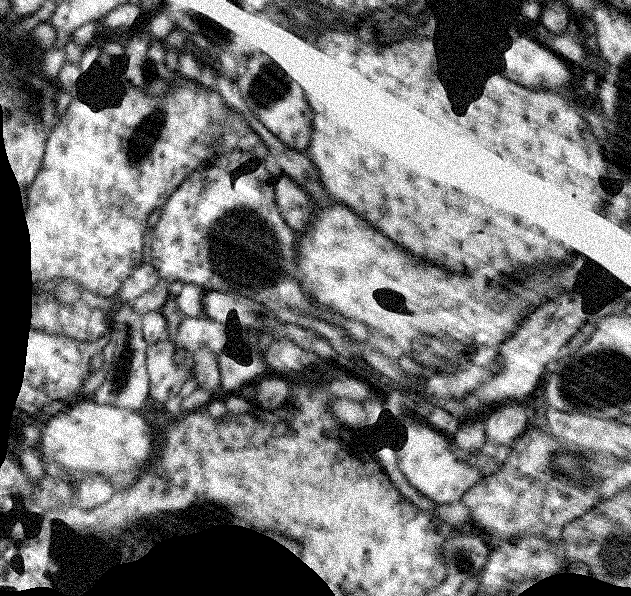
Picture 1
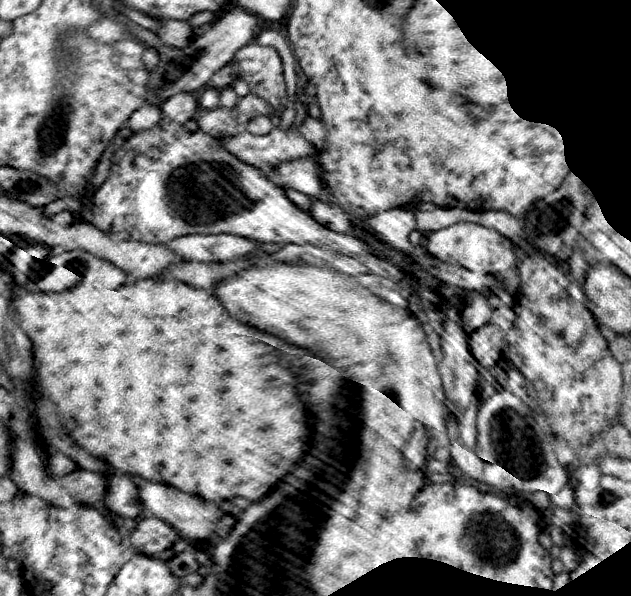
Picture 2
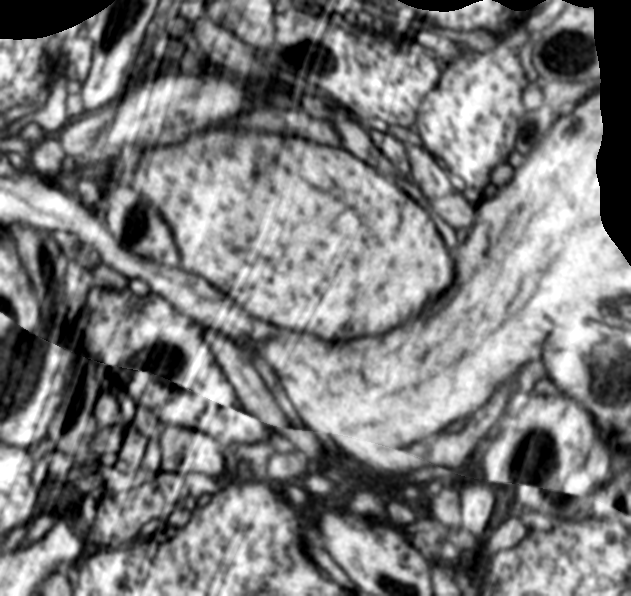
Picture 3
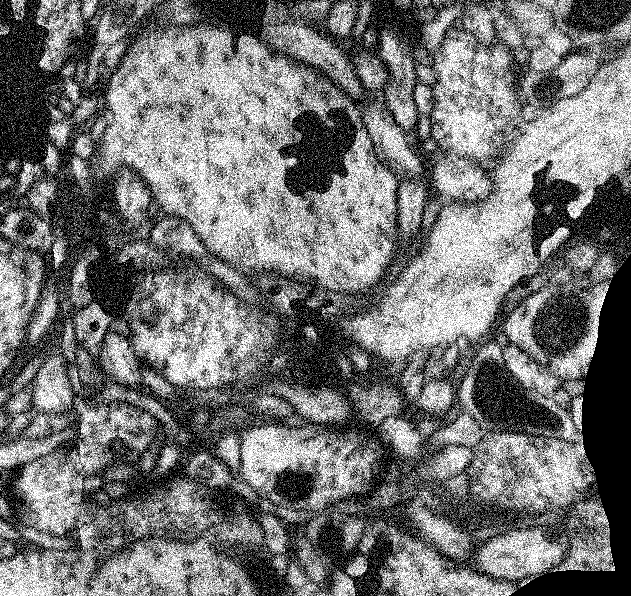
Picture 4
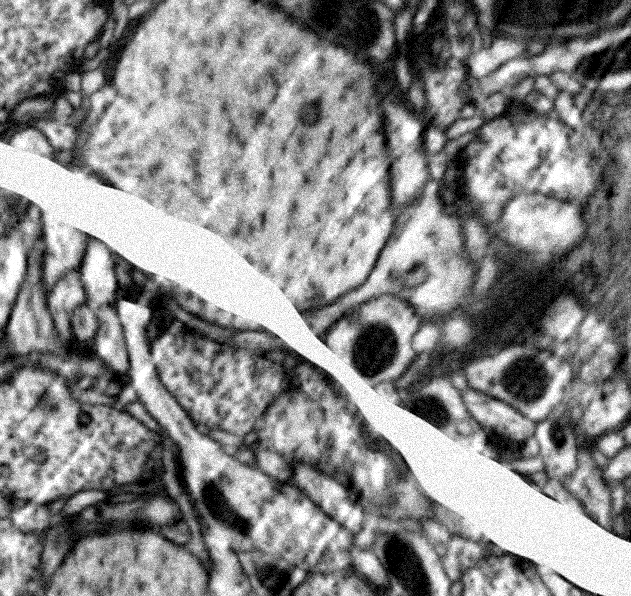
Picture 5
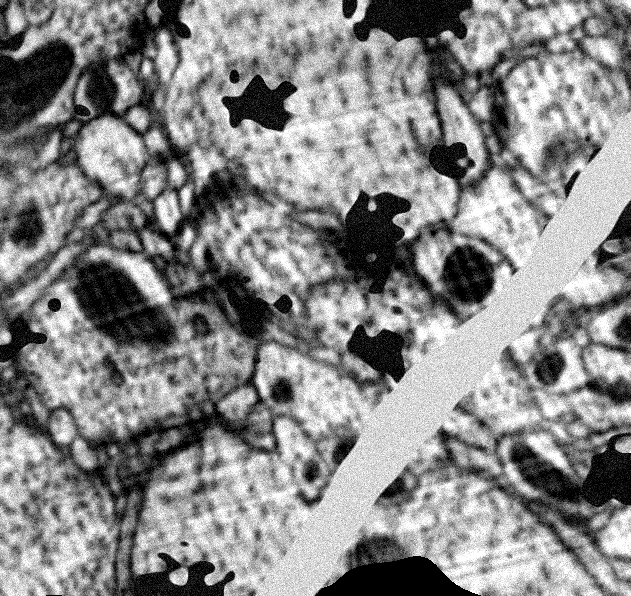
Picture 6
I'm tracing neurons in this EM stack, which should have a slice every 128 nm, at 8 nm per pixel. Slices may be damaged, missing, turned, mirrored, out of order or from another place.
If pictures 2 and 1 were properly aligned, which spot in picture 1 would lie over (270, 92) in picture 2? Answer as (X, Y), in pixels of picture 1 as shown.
(191, 362)

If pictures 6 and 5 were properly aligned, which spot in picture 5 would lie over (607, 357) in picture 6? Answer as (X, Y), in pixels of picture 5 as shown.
(485, 403)

